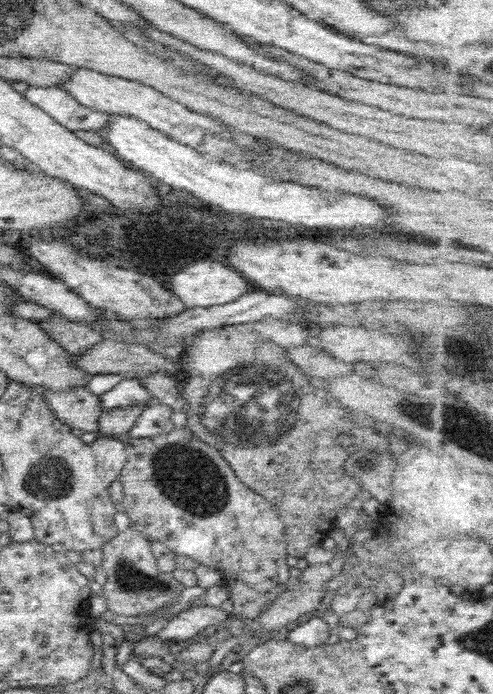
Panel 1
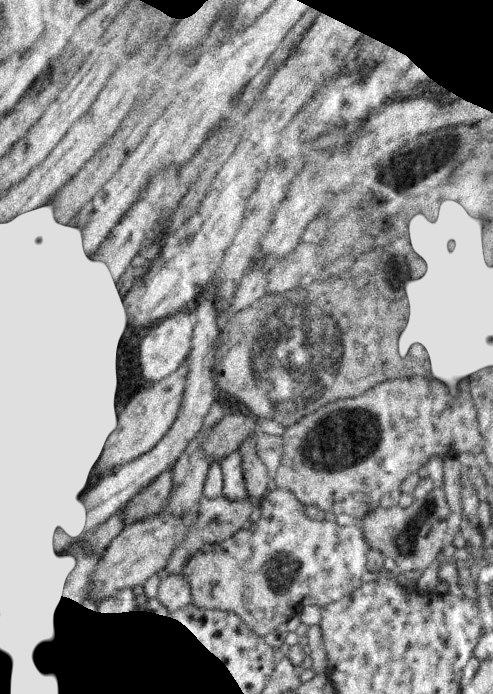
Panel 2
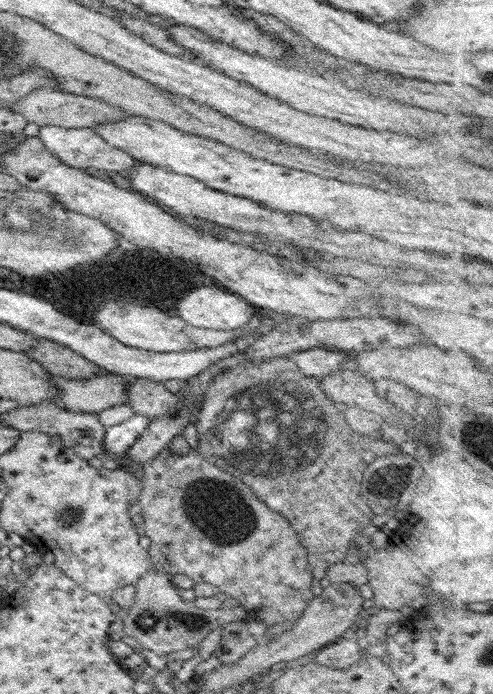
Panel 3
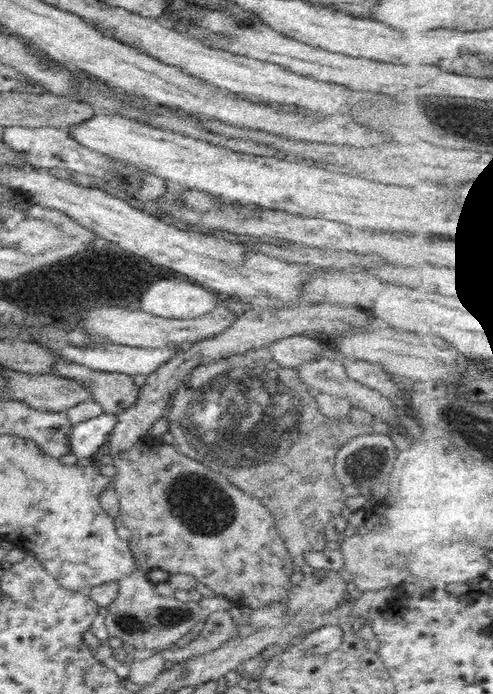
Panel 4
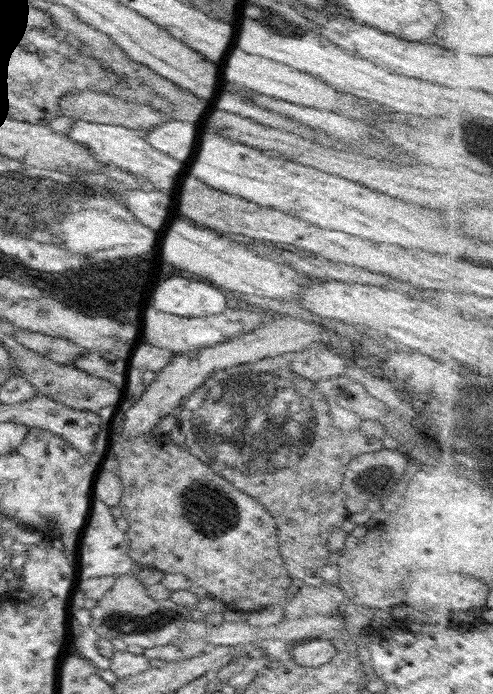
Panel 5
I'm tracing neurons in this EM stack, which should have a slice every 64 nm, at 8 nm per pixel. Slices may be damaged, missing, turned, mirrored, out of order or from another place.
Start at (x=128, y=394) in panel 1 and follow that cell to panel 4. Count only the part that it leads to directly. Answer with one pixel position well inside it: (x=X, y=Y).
(x=86, y=438)

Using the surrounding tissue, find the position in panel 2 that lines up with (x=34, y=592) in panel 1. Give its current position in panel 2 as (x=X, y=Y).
(x=377, y=629)

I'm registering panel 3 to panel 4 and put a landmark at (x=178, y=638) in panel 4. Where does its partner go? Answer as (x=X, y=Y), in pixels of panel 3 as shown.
(x=195, y=646)

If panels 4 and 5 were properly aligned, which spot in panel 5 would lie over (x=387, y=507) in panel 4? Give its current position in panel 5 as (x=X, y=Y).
(x=394, y=526)

